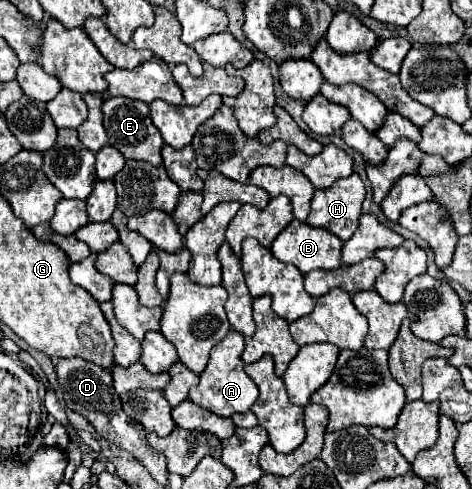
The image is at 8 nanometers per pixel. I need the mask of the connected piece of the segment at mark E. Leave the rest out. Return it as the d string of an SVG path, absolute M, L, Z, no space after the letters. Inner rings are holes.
M110 96L102 104L102 112L104 112L104 128L108 132L110 146L114 146L128 160L146 160L154 166L162 164L160 150L164 146L164 140L150 120L148 104L140 100L128 100L122 96Z

